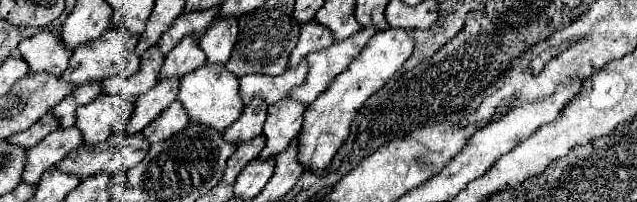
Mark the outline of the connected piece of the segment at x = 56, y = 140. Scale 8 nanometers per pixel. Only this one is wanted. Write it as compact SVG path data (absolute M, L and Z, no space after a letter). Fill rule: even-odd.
M76 126L60 128L52 132L52 136L46 136L40 144L28 150L26 170L22 180L28 184L36 184L44 170L64 160L64 156L68 156L68 152L76 150L80 144L82 144L82 136Z

